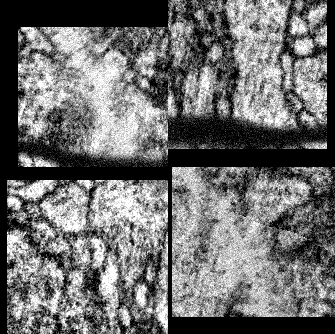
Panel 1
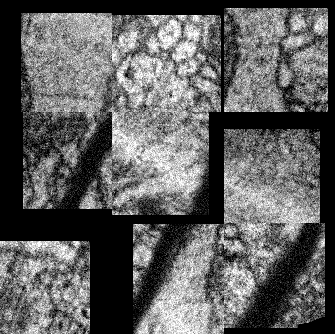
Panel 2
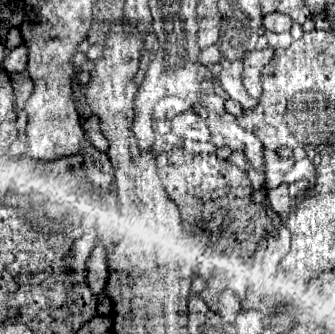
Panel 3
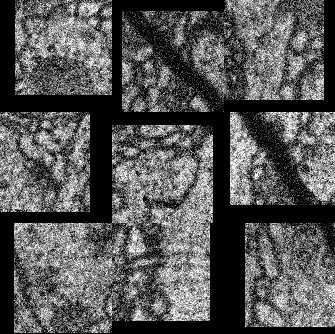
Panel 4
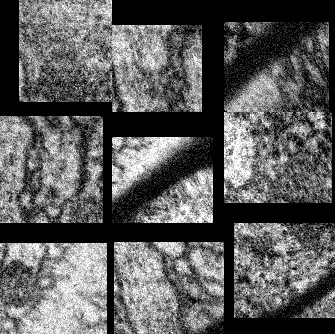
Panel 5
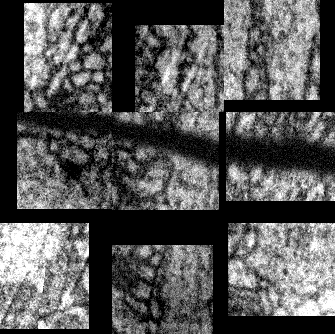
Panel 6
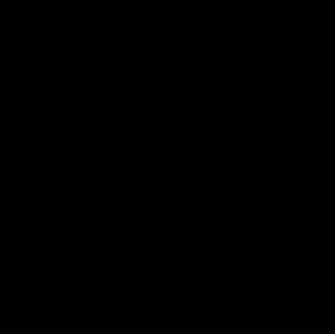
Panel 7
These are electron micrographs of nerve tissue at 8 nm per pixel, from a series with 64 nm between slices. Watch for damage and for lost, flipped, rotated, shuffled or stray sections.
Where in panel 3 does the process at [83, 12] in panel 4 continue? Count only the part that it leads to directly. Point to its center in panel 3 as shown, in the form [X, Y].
[280, 41]

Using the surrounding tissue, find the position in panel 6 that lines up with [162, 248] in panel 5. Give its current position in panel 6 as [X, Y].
[182, 112]

